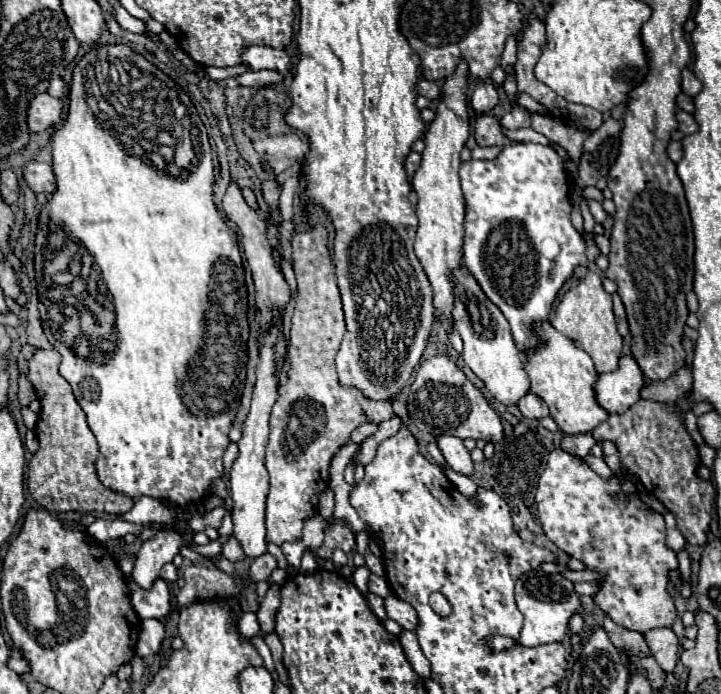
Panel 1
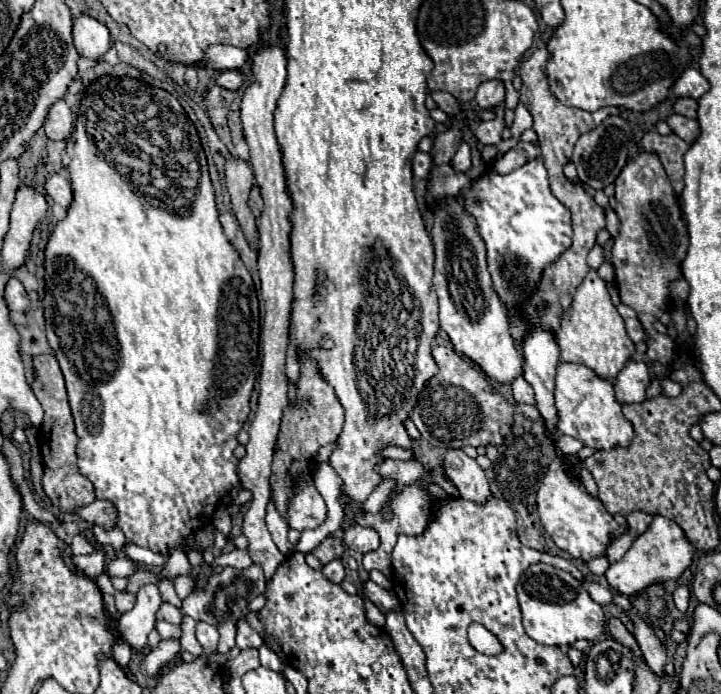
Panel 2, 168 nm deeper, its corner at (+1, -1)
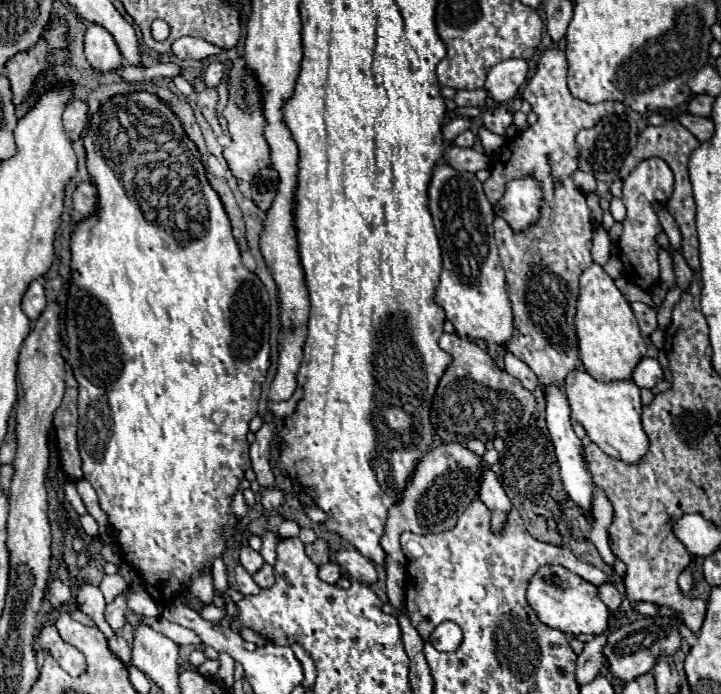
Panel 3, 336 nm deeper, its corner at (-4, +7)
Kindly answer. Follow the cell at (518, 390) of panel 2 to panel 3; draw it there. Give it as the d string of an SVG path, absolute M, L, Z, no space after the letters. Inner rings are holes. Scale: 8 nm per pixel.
M506 354L504 356L504 370L508 374L512 374L514 378L518 378L522 382L522 386L528 388L528 390L534 390L538 386L536 374L530 370L530 366L524 360L516 358L514 354Z

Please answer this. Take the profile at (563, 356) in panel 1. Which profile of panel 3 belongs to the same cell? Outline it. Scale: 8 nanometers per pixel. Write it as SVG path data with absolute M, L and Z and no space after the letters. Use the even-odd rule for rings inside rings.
M574 370L566 378L566 396L572 418L586 428L590 440L608 456L626 464L638 464L646 456L650 442L640 424L640 388L632 380L602 384L594 380L586 370Z

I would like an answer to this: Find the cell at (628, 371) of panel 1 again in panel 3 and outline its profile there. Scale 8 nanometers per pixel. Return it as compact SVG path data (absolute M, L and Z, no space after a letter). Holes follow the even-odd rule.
M642 358L632 374L632 380L638 384L638 388L654 388L662 378L664 370L654 358Z

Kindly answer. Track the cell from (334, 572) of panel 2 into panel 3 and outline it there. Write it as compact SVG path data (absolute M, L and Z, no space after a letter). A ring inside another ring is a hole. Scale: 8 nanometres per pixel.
M328 562L324 566L318 566L318 576L328 584L336 584L340 578L340 568L334 562Z

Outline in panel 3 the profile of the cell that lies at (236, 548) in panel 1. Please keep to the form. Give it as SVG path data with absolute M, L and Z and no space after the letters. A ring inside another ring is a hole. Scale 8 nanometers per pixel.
M244 546L240 550L240 562L242 562L242 566L246 568L248 574L254 574L254 572L258 572L262 568L264 558L260 556L260 552L254 552L250 546Z

